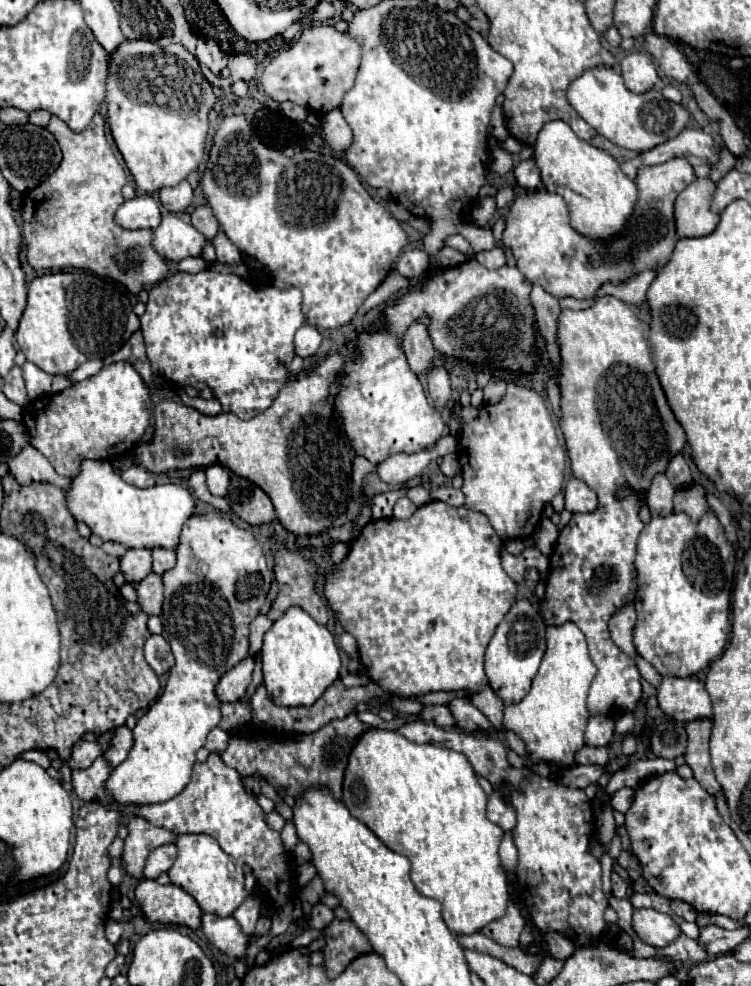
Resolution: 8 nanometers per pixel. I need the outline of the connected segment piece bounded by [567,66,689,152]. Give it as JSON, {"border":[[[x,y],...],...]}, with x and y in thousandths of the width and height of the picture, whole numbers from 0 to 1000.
{"border":[[[792,67],[787,71],[779,71],[774,77],[763,79],[755,89],[755,99],[763,112],[795,132],[795,136],[806,138],[822,148],[830,148],[835,152],[859,154],[872,150],[875,146],[883,146],[901,138],[915,122],[917,114],[909,112],[904,105],[885,101],[880,93],[864,91],[856,95],[840,93],[830,85],[827,73],[816,71],[814,67]]]}

